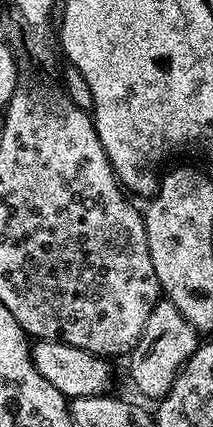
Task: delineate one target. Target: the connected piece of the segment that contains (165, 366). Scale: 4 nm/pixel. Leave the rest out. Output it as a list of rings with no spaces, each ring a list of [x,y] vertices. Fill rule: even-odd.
[[[166,298],[157,300],[154,308],[150,310],[150,316],[146,318],[146,324],[142,326],[142,338],[138,338],[138,342],[132,347],[130,359],[127,361],[128,376],[132,379],[133,386],[142,395],[149,396],[152,402],[159,401],[160,397],[170,390],[174,378],[197,347],[196,328],[190,326],[186,318],[182,318],[178,306],[174,306],[174,302]]]

